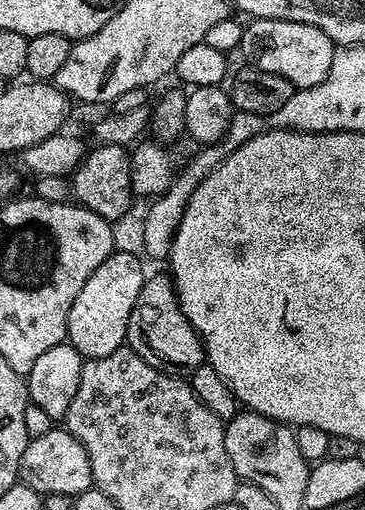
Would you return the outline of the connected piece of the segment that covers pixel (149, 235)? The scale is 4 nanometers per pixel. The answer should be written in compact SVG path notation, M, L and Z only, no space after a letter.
M235 111L226 132L220 138L217 144L208 144L201 147L200 152L196 153L184 167L177 173L173 179L171 188L166 193L161 194L157 199L153 199L148 205L145 214L143 246L146 256L152 258L167 259L168 253L172 247L172 237L176 232L176 226L181 222L182 212L185 211L186 204L189 203L190 196L194 194L198 184L225 158L226 154L234 152L246 140L250 140L258 132L258 118L250 115L248 112Z

